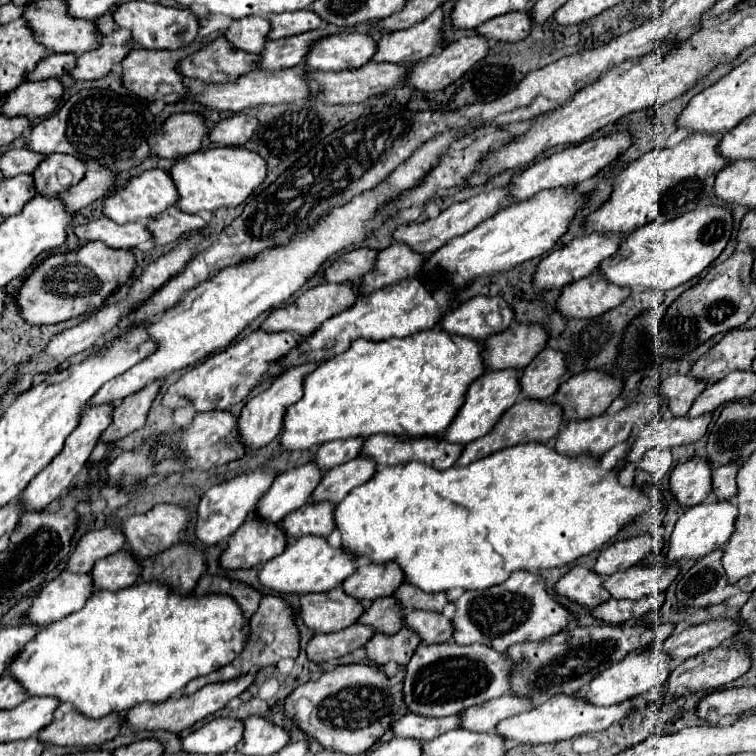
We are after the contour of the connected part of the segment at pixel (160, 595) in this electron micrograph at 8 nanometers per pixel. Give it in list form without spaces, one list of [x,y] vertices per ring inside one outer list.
[[[149,582],[149,584],[135,584],[131,588],[125,588],[125,590],[119,590],[119,592],[95,592],[81,610],[65,616],[63,620],[59,622],[53,622],[49,624],[47,628],[41,628],[37,632],[37,636],[25,644],[25,648],[17,654],[17,658],[11,662],[11,666],[7,668],[7,674],[13,676],[13,680],[17,680],[25,692],[29,696],[53,696],[57,698],[61,704],[63,702],[69,702],[75,706],[77,712],[89,716],[89,718],[103,718],[107,714],[121,714],[133,706],[139,706],[143,702],[153,702],[153,704],[159,704],[159,702],[165,702],[167,698],[171,698],[173,694],[179,694],[191,680],[199,678],[199,676],[207,676],[209,672],[215,672],[219,670],[221,666],[229,664],[241,650],[243,650],[243,644],[245,644],[245,638],[249,634],[249,628],[247,628],[249,620],[243,618],[243,614],[239,612],[239,606],[235,606],[233,600],[229,600],[229,596],[201,596],[201,598],[195,598],[191,594],[187,596],[181,596],[181,594],[173,594],[171,588],[167,588],[165,584],[159,584],[159,582]]]

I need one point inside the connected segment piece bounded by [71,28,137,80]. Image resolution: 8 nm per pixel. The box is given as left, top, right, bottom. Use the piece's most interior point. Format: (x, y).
(95, 64)

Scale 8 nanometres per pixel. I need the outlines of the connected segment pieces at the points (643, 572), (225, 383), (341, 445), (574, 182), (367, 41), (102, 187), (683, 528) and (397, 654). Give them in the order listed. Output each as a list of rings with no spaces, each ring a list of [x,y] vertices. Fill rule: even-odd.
[[[631,566],[603,580],[603,588],[615,600],[639,600],[657,590],[663,592],[677,576],[677,566]]]
[[[251,332],[247,338],[227,346],[227,350],[211,354],[207,360],[195,364],[187,370],[175,384],[171,384],[161,398],[165,408],[177,410],[185,406],[195,406],[197,412],[211,412],[211,410],[225,410],[237,402],[241,402],[259,382],[261,376],[267,372],[273,360],[283,358],[293,346],[297,338],[291,332]]]
[[[333,440],[331,444],[319,446],[313,462],[317,462],[317,468],[321,472],[331,470],[335,466],[345,464],[347,460],[357,458],[359,456],[359,444],[363,444],[363,440]]]
[[[615,132],[611,136],[605,138],[595,138],[595,140],[585,140],[581,144],[569,146],[561,152],[555,152],[549,158],[537,160],[533,164],[529,164],[523,172],[513,174],[511,182],[509,182],[509,194],[511,194],[511,202],[525,202],[531,200],[537,192],[541,190],[551,190],[551,188],[573,188],[579,186],[581,182],[589,180],[591,176],[595,176],[601,168],[605,168],[607,164],[611,164],[621,152],[625,152],[631,144],[631,136],[627,132]]]
[[[343,32],[319,40],[319,44],[311,48],[305,64],[311,70],[355,70],[371,62],[375,52],[377,44],[365,32]]]
[[[109,166],[89,170],[79,184],[75,184],[67,192],[59,194],[59,198],[67,204],[69,212],[77,212],[77,210],[93,204],[95,200],[103,198],[107,192],[111,192],[115,188],[117,174],[119,172],[111,170]]]
[[[701,502],[699,506],[693,506],[683,512],[683,516],[677,520],[671,538],[669,538],[669,548],[665,554],[665,564],[675,564],[679,560],[699,560],[713,550],[721,548],[729,538],[731,532],[735,530],[735,516],[737,516],[737,506],[731,502]]]
[[[401,628],[393,636],[375,634],[363,648],[365,648],[367,660],[373,662],[375,666],[385,666],[387,662],[405,666],[419,644],[421,640],[415,634],[411,634],[411,630]]]

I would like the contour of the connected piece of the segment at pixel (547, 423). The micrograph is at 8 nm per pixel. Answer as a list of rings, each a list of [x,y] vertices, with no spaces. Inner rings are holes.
[[[523,398],[521,402],[513,404],[501,418],[499,422],[493,426],[493,430],[473,442],[469,442],[459,460],[457,460],[457,466],[467,466],[479,458],[485,458],[497,450],[503,450],[503,448],[511,448],[515,444],[529,444],[529,442],[547,442],[549,438],[553,438],[557,434],[557,430],[561,428],[563,424],[563,418],[561,418],[561,408],[553,402],[541,402],[541,400],[529,400],[529,398]]]

